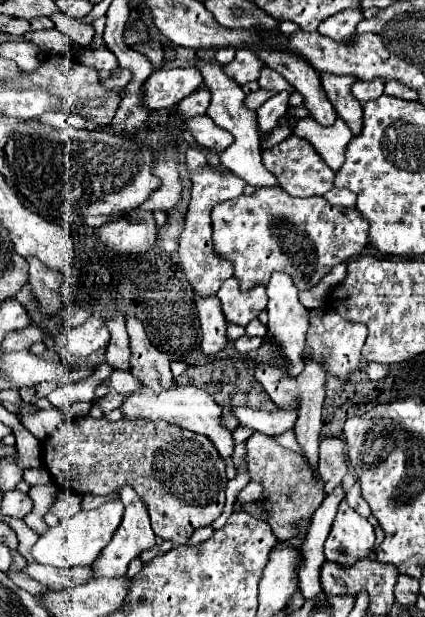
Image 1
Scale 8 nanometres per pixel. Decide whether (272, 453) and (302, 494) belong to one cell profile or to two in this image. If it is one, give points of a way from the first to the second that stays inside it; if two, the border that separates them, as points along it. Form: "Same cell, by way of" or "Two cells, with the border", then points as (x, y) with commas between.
Same cell, by way of (285, 476)

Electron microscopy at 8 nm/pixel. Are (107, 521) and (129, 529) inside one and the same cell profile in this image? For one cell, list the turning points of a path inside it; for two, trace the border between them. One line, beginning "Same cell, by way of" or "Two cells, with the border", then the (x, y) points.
Two cells, with the border (92, 565), (97, 560), (97, 557), (101, 555), (103, 549), (107, 548), (109, 541), (111, 541), (123, 520), (124, 505), (119, 498)

